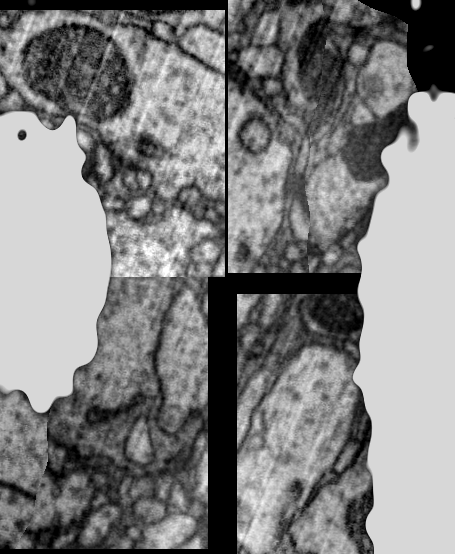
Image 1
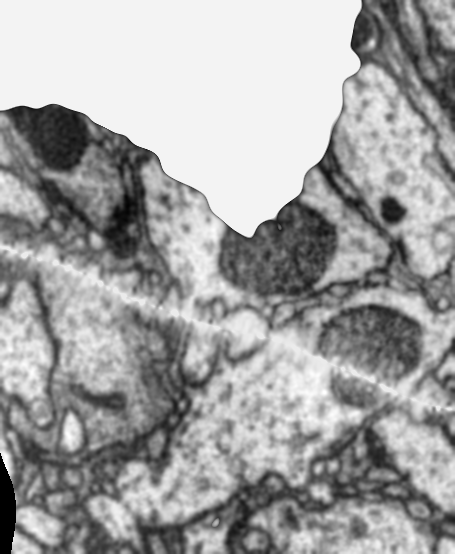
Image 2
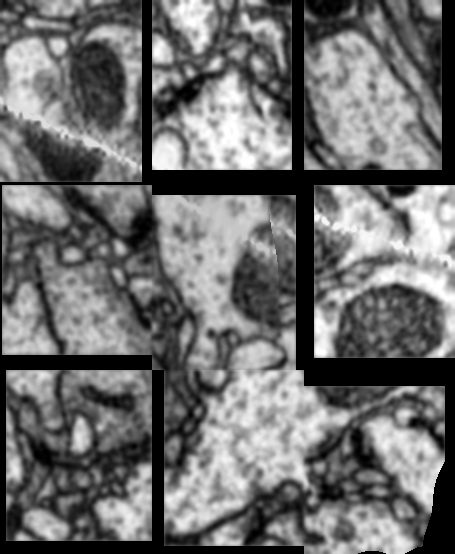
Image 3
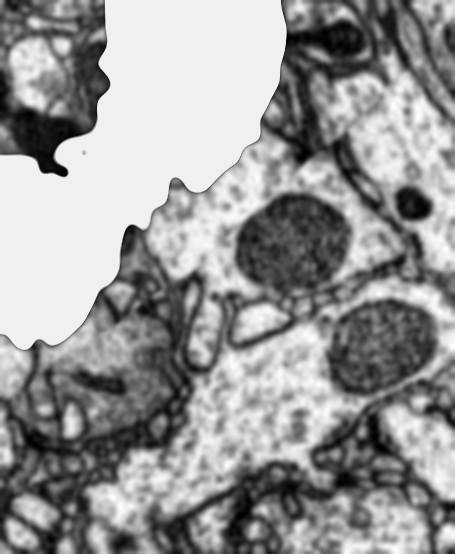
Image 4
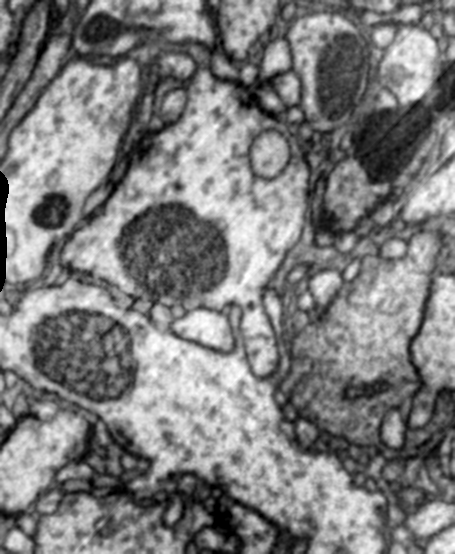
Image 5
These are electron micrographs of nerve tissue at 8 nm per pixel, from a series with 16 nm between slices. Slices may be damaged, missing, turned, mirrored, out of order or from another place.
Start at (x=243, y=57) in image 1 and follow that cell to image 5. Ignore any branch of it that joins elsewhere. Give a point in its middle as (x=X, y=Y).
(x=286, y=85)

